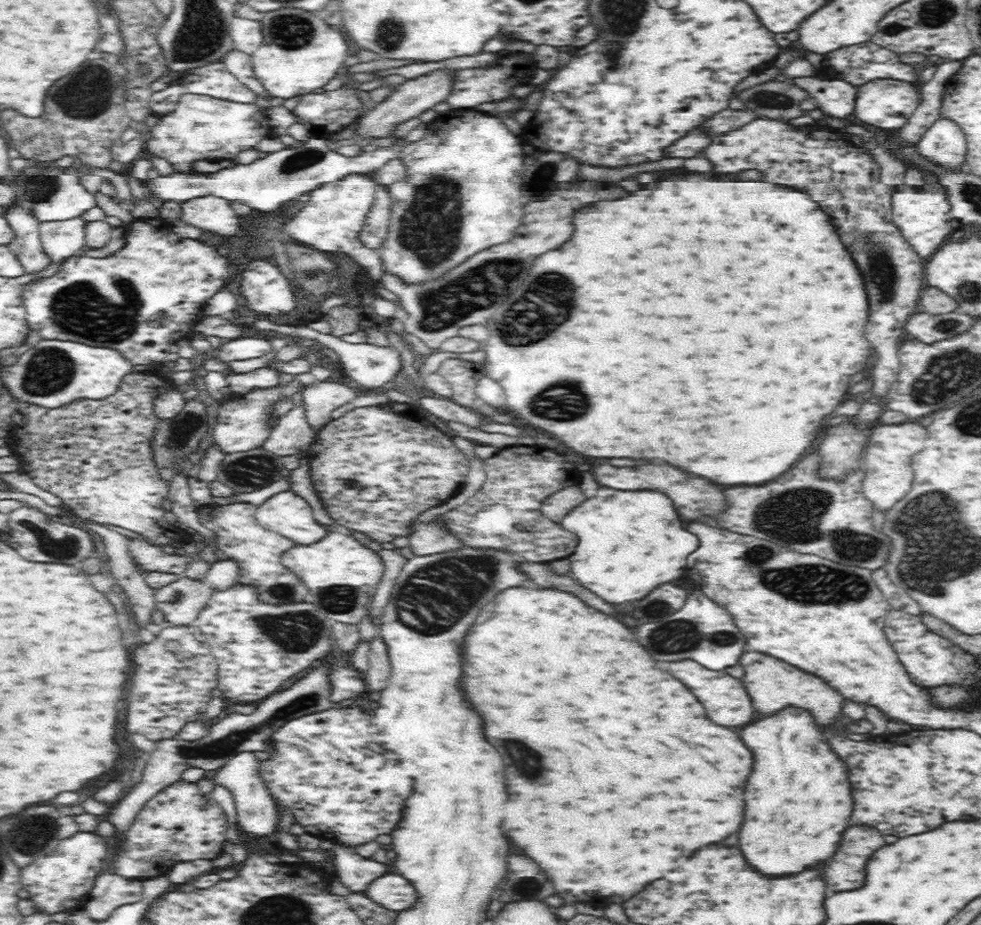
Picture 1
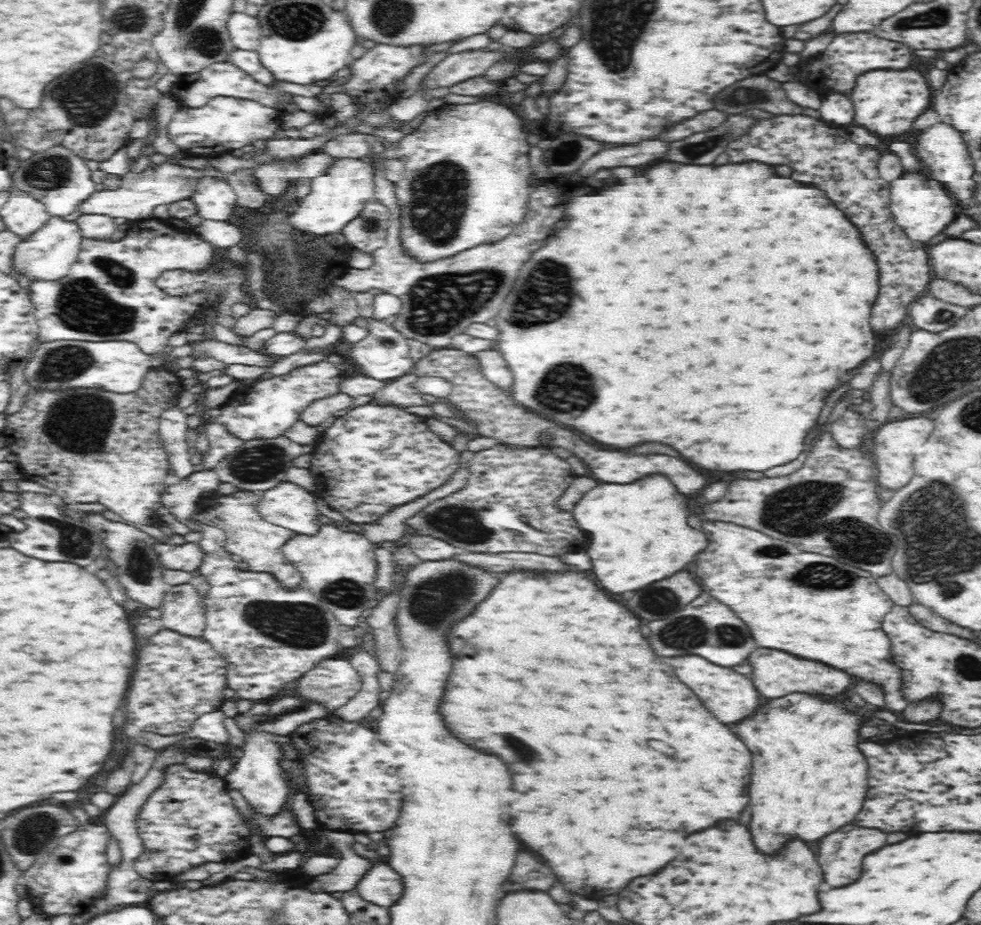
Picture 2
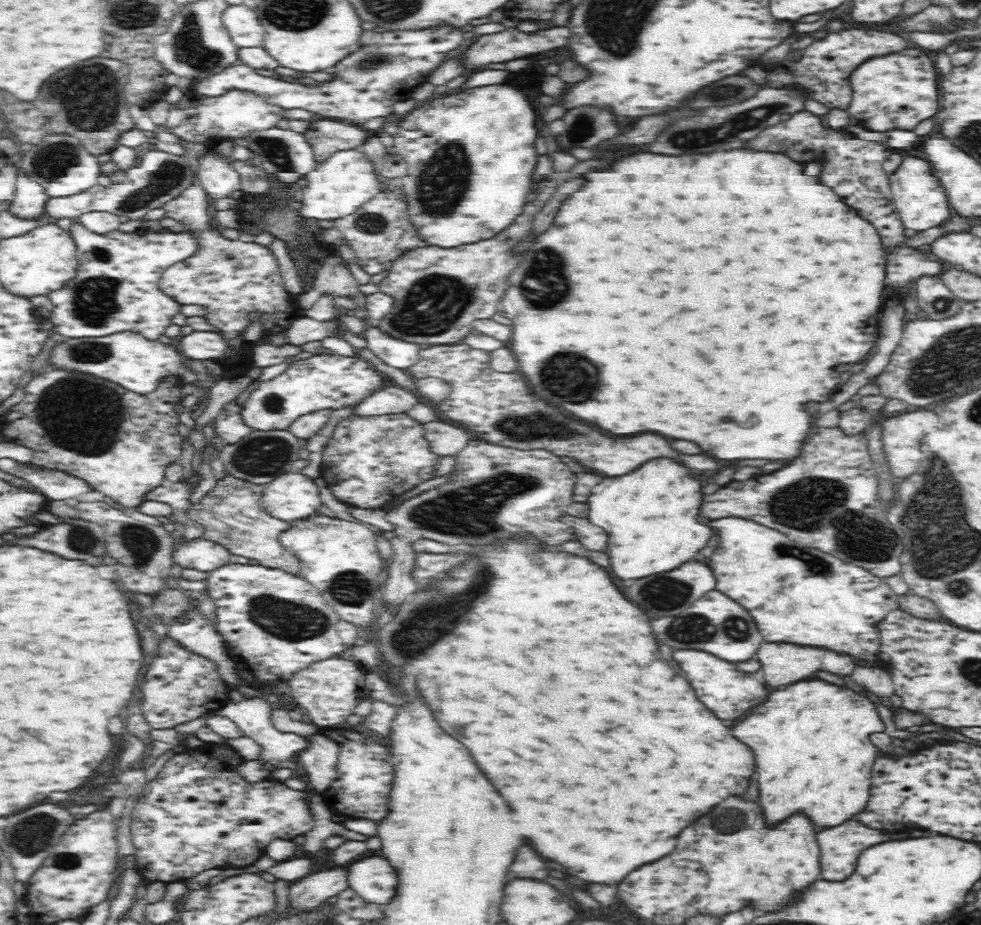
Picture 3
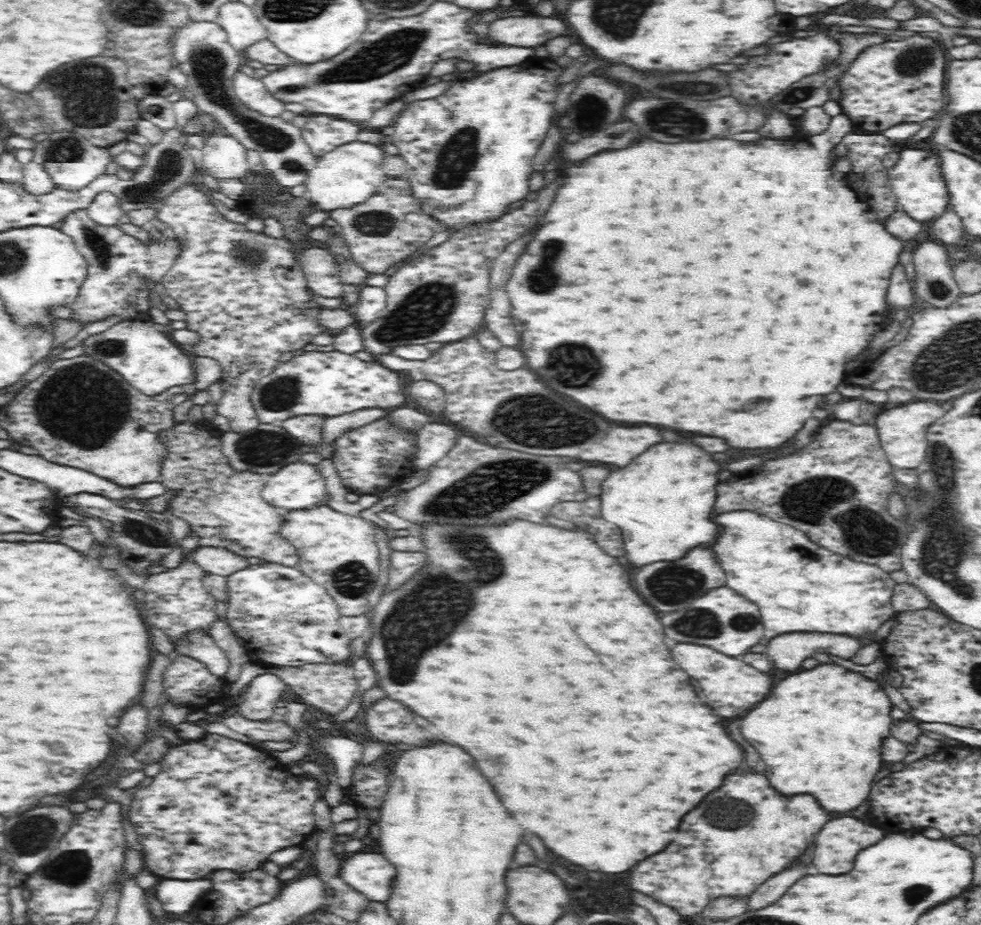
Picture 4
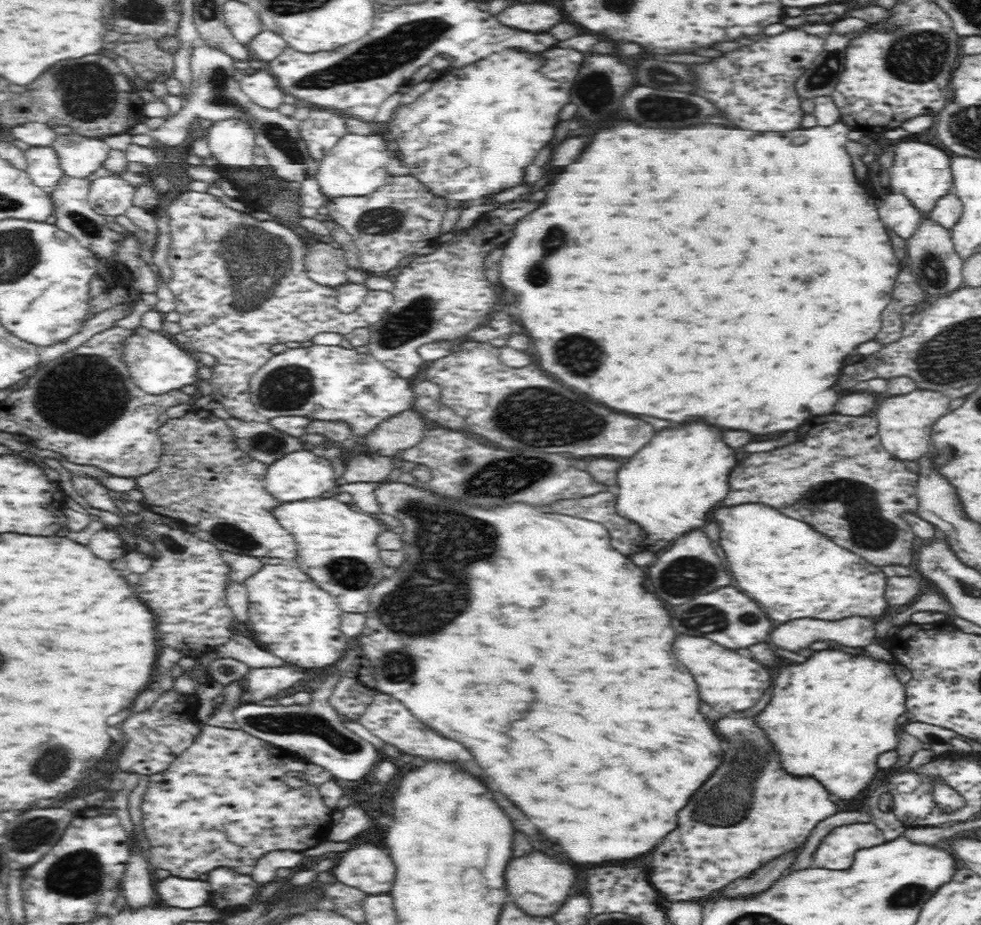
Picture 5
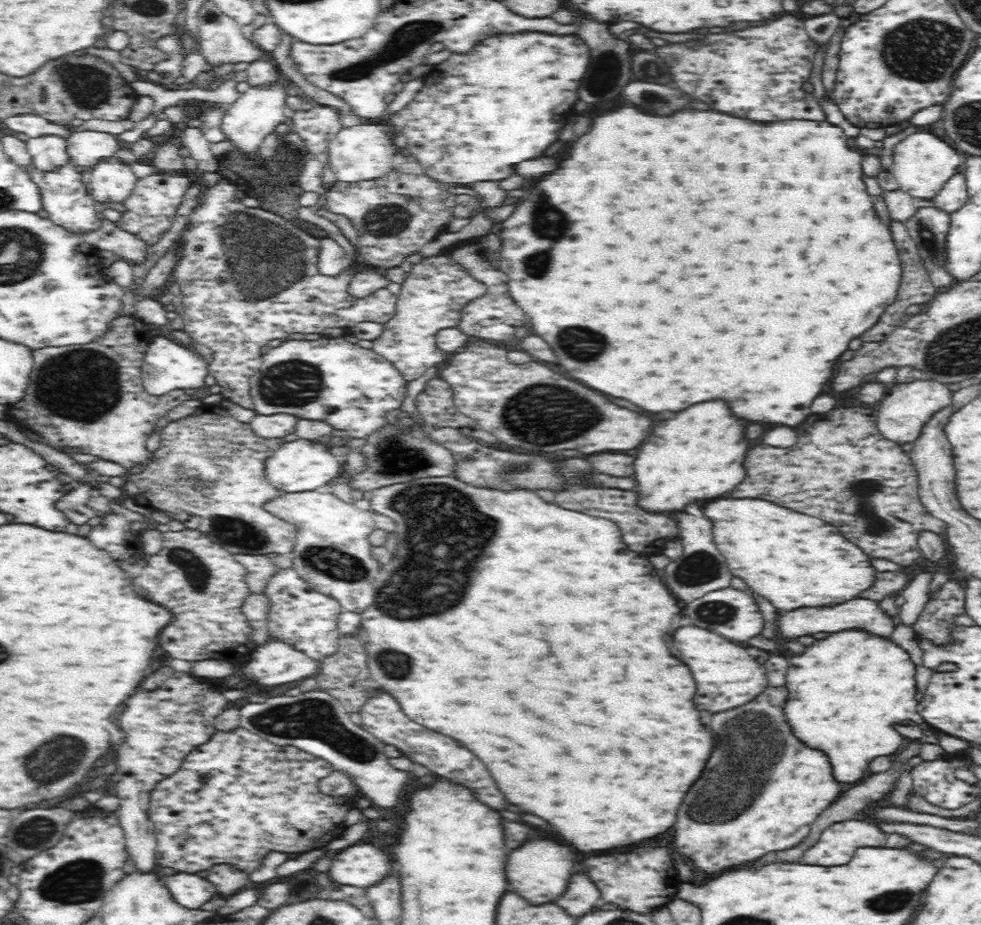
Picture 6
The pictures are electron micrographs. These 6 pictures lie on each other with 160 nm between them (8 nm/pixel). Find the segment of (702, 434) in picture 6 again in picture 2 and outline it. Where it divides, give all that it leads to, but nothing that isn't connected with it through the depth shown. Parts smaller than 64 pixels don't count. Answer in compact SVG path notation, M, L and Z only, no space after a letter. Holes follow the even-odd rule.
M664 476L627 485L598 482L570 513L573 523L587 537L584 549L596 584L616 596L638 592L684 570L709 541L702 531L690 528L686 498L678 496Z

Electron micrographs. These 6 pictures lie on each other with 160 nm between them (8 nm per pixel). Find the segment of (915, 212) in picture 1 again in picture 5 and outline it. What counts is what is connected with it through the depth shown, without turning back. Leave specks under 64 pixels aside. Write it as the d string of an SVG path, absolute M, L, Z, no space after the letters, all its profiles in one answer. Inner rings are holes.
M898 142L896 146L896 158L886 172L889 186L892 193L902 194L912 201L912 204L920 210L921 213L928 213L936 206L938 198L943 197L953 190L953 174L951 169L951 156L948 156L944 150L924 144L924 142Z

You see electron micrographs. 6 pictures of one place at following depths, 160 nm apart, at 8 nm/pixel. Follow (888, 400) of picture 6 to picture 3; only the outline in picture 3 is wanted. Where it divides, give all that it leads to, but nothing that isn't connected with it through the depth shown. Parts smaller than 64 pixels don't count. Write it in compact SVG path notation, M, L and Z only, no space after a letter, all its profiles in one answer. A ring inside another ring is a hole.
M920 410L920 412L906 412L900 416L896 414L878 424L882 430L882 446L892 476L906 478L918 470L918 464L920 464L920 446L918 444L922 444L922 438L928 434L928 430L934 428L936 422L938 422L938 416L934 412Z

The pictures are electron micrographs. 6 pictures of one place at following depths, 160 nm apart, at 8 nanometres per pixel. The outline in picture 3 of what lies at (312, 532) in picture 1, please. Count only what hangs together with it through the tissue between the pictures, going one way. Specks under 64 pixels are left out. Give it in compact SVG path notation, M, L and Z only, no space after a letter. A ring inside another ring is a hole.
M290 470L264 485L262 504L272 517L294 523L324 510L321 500L314 478Z

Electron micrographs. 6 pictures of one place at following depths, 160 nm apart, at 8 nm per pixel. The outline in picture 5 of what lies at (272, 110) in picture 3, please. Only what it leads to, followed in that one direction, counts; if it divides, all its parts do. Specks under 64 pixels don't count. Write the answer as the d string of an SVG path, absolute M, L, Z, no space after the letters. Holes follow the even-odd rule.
M267 67L253 74L239 76L240 88L258 106L274 110L284 102L285 92Z

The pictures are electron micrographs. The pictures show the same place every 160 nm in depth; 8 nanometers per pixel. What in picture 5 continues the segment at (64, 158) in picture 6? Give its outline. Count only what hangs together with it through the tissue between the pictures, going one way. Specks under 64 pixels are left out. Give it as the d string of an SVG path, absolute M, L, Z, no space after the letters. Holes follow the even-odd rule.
M30 146L25 152L27 169L32 182L45 190L53 188L60 180L63 170L53 146Z

